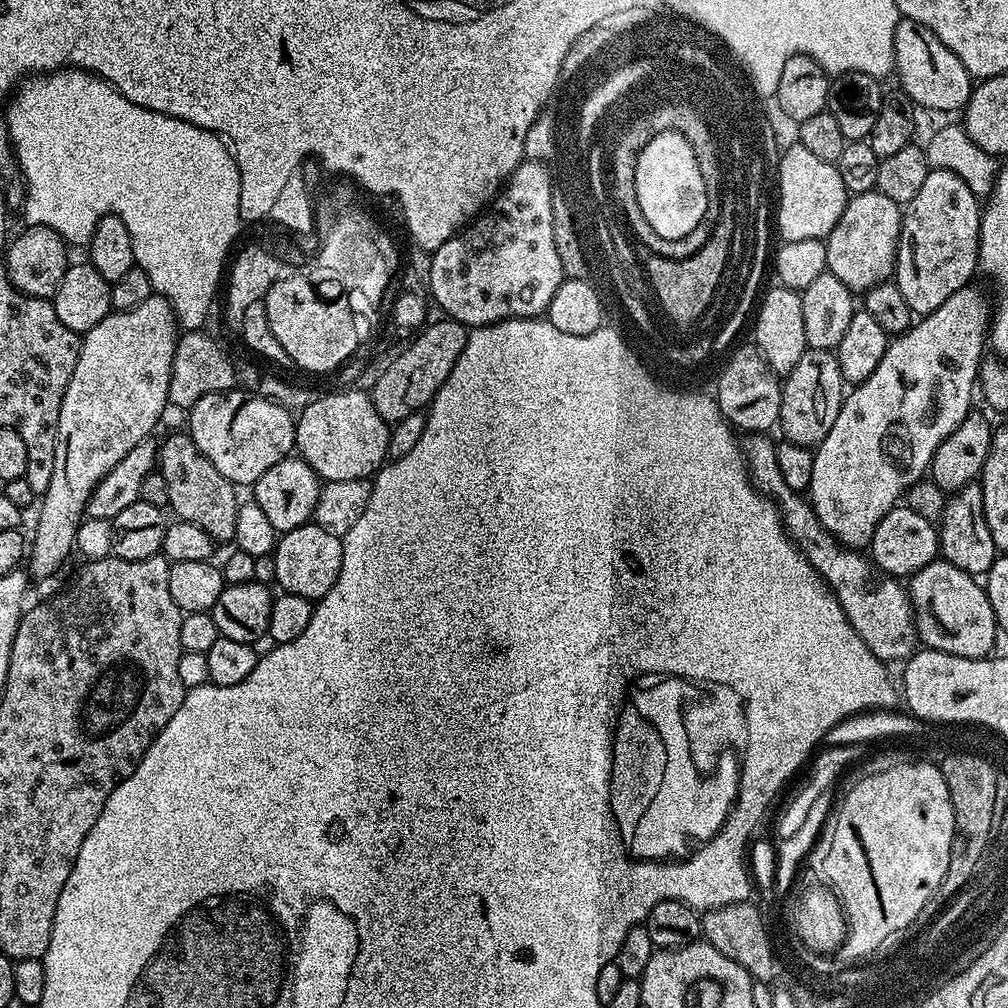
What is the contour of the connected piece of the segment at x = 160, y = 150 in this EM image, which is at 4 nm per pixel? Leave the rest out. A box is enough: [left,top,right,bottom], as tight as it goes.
[6,66,242,329]

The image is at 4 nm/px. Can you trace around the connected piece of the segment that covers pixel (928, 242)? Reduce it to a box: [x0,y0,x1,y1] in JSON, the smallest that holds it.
[894,169,982,316]

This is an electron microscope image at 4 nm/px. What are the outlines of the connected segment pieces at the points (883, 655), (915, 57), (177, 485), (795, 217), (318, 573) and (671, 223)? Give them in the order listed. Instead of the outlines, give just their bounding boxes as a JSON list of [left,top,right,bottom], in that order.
[[742,434,918,662],[894,18,974,113],[158,432,238,542],[774,142,850,240],[271,522,343,602],[634,130,710,240]]

